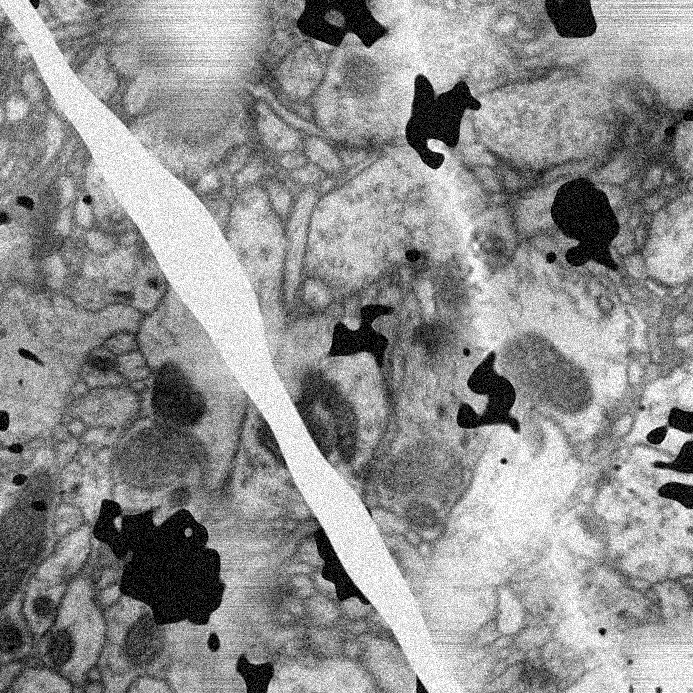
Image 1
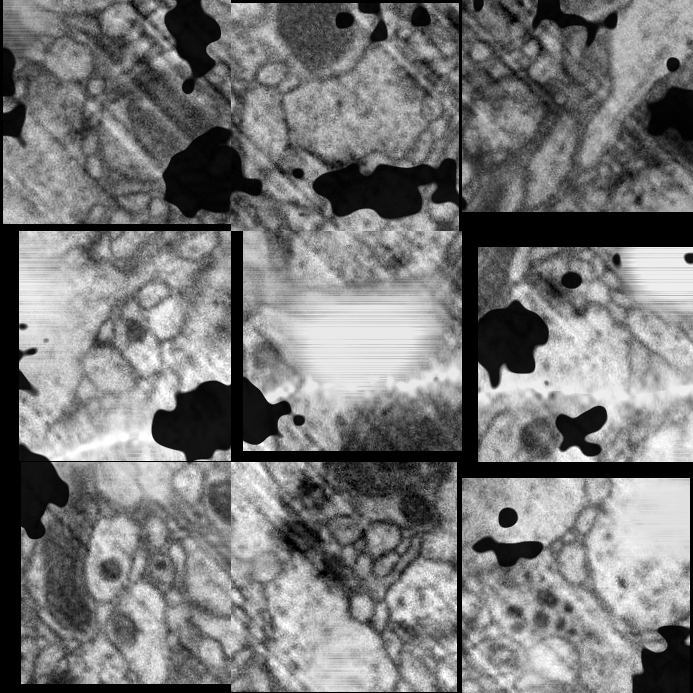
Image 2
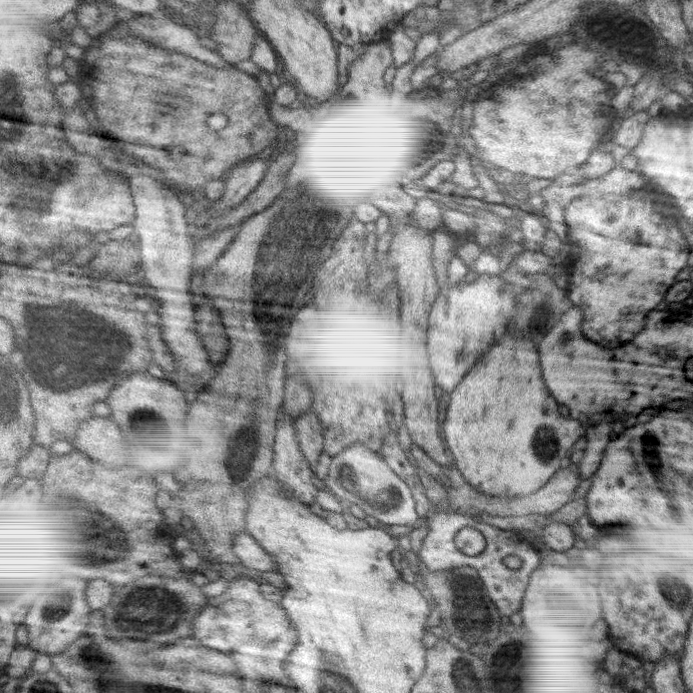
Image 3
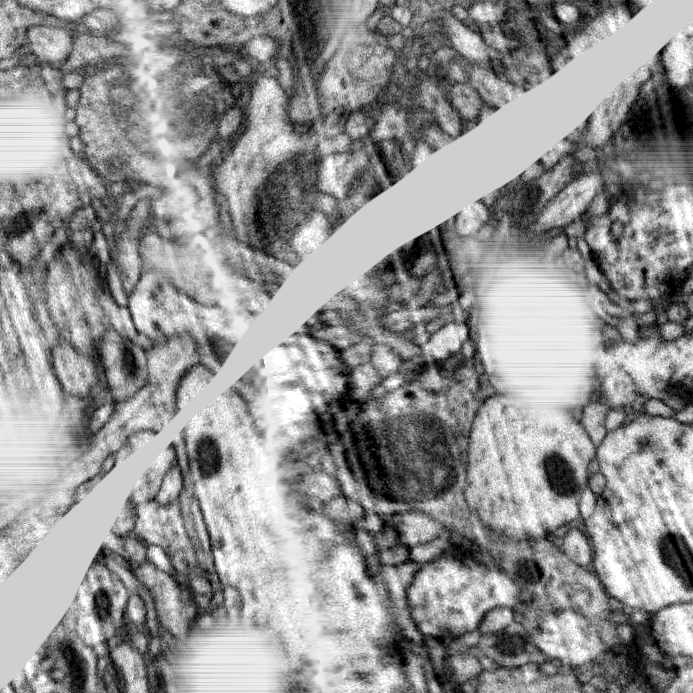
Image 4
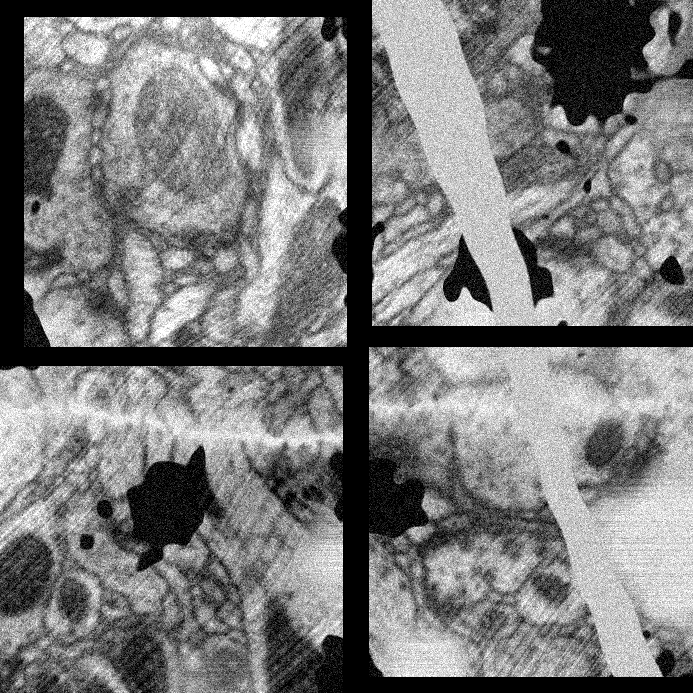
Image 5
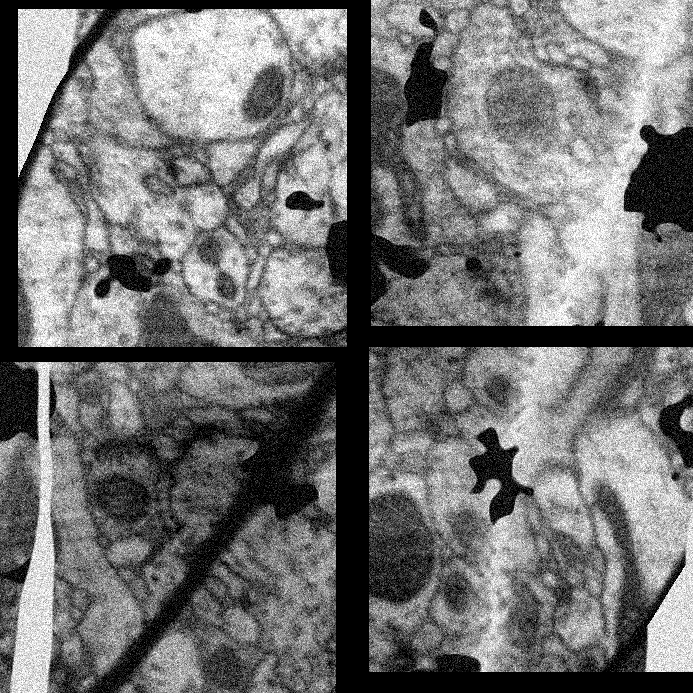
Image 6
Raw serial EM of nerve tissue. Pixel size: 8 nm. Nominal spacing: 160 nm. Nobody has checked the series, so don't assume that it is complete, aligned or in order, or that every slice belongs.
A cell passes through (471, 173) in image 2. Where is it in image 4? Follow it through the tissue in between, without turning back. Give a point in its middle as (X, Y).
(472, 215)

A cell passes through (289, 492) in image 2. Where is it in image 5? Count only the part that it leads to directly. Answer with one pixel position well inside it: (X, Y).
(231, 406)

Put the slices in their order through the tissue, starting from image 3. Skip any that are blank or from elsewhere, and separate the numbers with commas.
3, 6, 5, 4, 2, 1

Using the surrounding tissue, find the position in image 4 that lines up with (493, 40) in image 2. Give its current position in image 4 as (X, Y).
(465, 7)

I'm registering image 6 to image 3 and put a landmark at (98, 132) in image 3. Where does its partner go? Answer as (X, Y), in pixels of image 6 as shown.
(464, 140)

